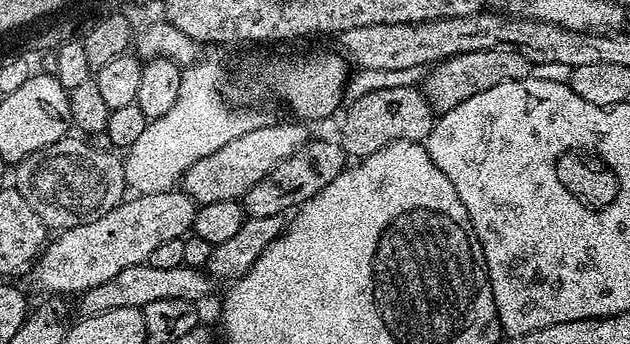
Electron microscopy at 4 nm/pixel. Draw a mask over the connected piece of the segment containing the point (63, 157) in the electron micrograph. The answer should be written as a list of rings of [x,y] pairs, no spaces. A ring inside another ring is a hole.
[[[77,134],[59,138],[59,142],[51,142],[51,146],[35,150],[35,154],[16,164],[16,190],[23,194],[23,198],[27,198],[31,210],[39,214],[46,229],[64,230],[95,222],[127,196],[122,157],[109,152],[96,148],[93,142]]]

